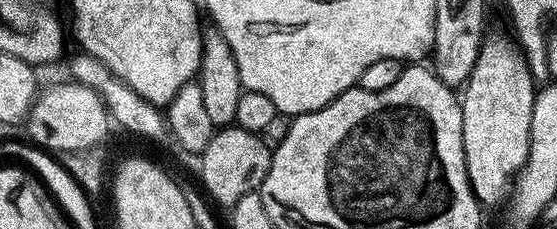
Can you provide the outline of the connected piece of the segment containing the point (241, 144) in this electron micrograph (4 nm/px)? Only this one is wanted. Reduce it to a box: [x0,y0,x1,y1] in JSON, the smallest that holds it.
[198,124,272,207]

